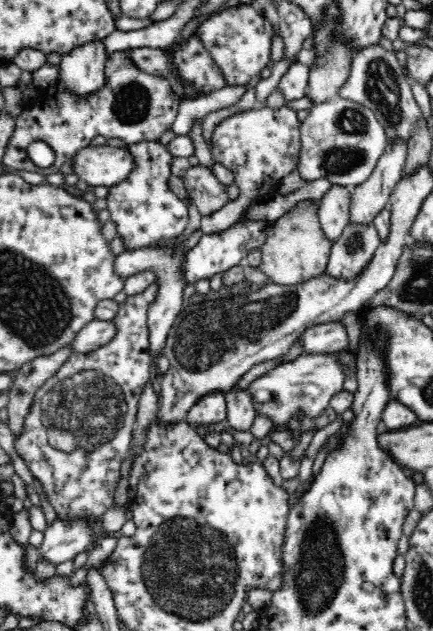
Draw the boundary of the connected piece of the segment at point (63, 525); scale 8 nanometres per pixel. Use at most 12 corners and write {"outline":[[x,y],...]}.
{"outline":[[59,520],[38,552],[56,567],[86,552],[90,520]]}

